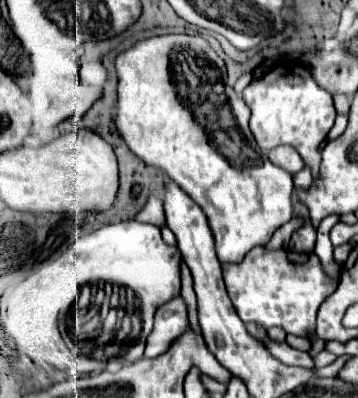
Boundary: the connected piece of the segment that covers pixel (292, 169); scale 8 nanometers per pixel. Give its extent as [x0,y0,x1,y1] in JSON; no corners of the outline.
[269,145,305,175]

